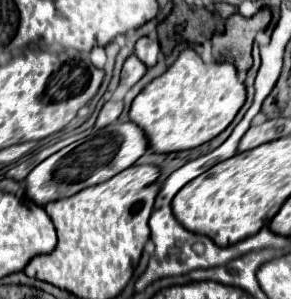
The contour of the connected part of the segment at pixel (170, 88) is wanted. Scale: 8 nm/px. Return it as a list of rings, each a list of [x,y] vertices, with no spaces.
[[[191,48],[183,50],[177,62],[133,100],[129,118],[137,124],[155,154],[169,154],[197,148],[219,136],[245,104],[245,84],[227,62],[205,64]]]

